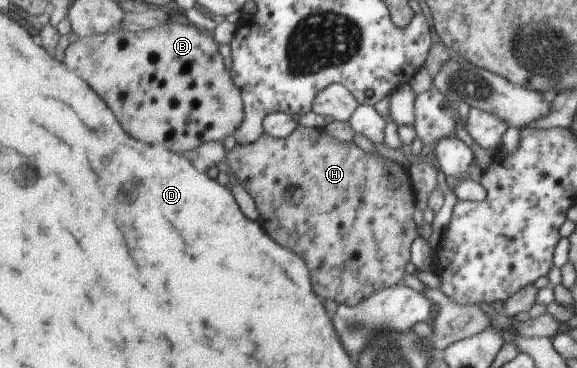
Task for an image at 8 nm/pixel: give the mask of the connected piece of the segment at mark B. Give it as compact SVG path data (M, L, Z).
M171 18L169 24L151 30L133 32L122 28L107 34L79 38L66 48L61 62L67 66L67 72L75 72L101 95L103 102L113 109L133 138L172 146L182 155L203 142L223 142L227 136L234 136L245 122L244 95L233 78L230 59L221 56L221 46L218 45L217 38L207 34L203 28L195 24L179 24Z

